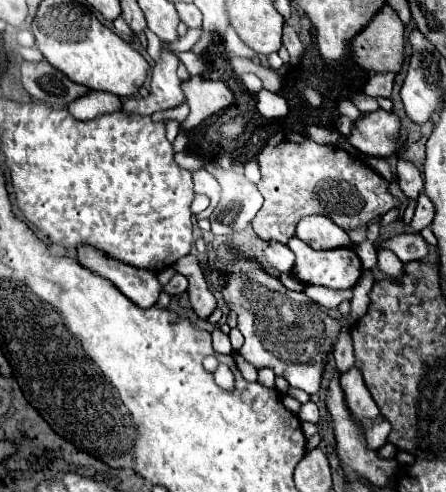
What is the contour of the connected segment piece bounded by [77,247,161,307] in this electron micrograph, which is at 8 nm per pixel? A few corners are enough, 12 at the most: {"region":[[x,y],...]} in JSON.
{"region":[[91,247],[77,261],[111,281],[139,307],[153,307],[161,285],[151,271],[115,261]]}

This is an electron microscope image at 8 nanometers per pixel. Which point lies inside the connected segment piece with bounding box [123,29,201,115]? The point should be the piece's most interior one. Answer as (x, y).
(165, 93)

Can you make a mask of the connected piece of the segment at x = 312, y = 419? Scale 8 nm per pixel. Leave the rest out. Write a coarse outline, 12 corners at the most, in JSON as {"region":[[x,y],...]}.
{"region":[[313,401],[305,403],[299,411],[301,421],[317,423],[319,409]]}

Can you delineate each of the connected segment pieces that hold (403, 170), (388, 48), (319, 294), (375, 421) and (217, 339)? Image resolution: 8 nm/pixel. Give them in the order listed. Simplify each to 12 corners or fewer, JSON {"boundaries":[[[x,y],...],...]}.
{"boundaries":[[[397,159],[397,179],[407,197],[417,199],[423,177],[417,165]],[[383,5],[353,39],[367,71],[397,73],[405,27]],[[307,285],[303,293],[325,309],[351,299],[353,289],[331,291]],[[357,367],[341,373],[349,411],[369,447],[387,445],[391,425],[379,413]],[[221,329],[213,331],[213,349],[231,355],[233,347],[229,335]]]}

